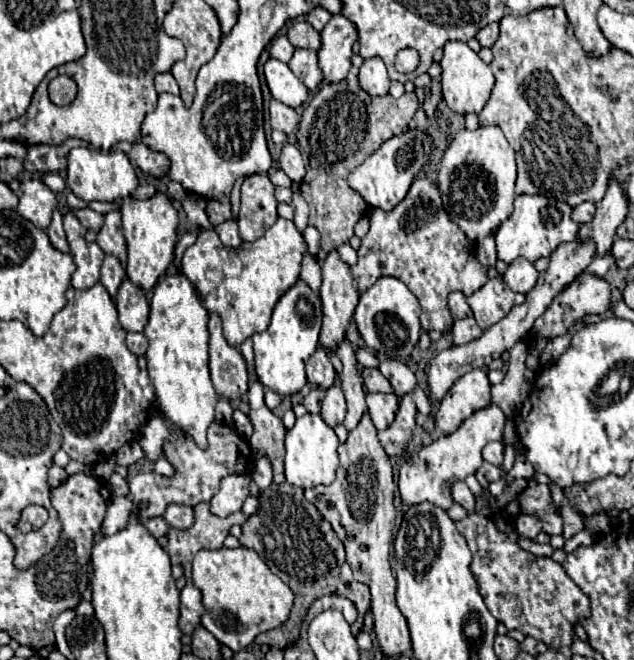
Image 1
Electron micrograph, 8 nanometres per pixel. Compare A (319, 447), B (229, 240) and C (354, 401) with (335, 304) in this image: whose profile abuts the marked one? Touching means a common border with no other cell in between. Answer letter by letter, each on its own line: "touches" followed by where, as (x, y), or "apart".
A: apart
B: apart
C: touches (337, 343)

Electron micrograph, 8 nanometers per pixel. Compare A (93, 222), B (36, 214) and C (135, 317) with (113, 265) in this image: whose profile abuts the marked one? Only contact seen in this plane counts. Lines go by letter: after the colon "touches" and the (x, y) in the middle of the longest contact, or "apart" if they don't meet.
A: apart
B: apart
C: touches (118, 288)

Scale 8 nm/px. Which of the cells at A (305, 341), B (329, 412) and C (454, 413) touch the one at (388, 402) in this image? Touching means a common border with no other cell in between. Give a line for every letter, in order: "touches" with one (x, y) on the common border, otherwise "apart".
A: apart
B: apart
C: apart

